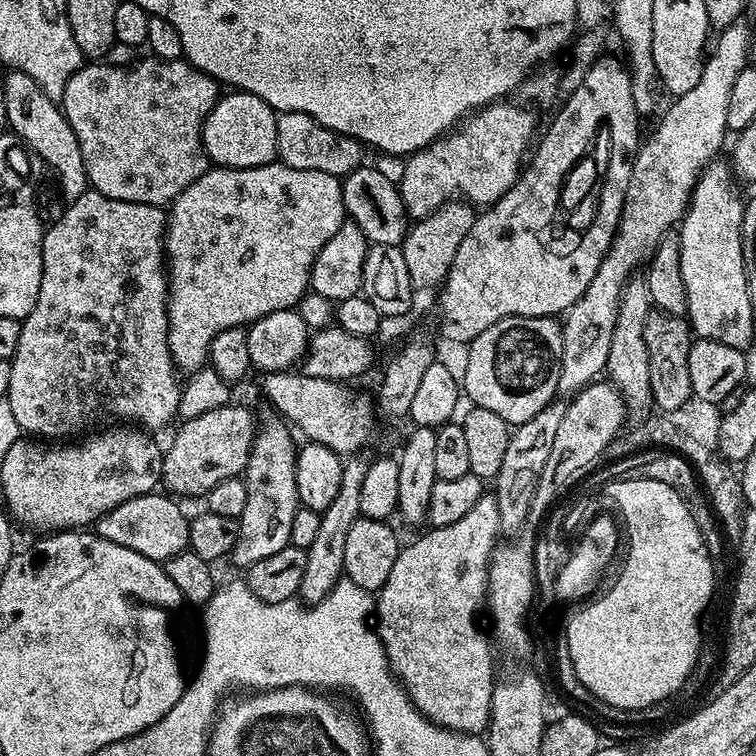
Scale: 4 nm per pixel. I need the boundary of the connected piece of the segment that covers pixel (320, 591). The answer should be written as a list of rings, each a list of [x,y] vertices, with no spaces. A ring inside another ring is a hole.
[[[352,454],[344,460],[342,466],[342,486],[338,486],[338,494],[330,506],[322,513],[318,522],[318,535],[310,542],[306,558],[306,570],[302,570],[302,586],[298,593],[301,601],[317,604],[344,576],[344,551],[346,550],[346,534],[350,534],[350,526],[361,519],[358,501],[362,495],[362,482],[366,479],[366,470],[370,463],[364,454]]]

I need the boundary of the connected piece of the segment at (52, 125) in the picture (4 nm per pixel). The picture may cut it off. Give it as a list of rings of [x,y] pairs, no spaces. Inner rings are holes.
[[[15,70],[5,73],[2,94],[6,98],[7,127],[20,137],[23,147],[37,161],[45,160],[52,167],[65,201],[77,200],[83,192],[89,191],[90,185],[78,138],[74,138],[74,130],[70,130],[70,122],[64,117],[63,107],[57,101],[51,100],[42,90],[42,86],[38,86],[38,82],[30,78],[30,74]]]

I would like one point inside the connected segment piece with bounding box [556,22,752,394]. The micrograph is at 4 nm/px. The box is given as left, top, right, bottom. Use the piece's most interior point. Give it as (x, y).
(671, 159)

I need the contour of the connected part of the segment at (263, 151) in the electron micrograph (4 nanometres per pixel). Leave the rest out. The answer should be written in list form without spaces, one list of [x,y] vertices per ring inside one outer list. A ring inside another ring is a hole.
[[[232,90],[229,96],[221,95],[216,105],[204,123],[204,149],[209,161],[218,168],[253,168],[266,166],[277,159],[276,147],[278,146],[278,126],[276,125],[277,111],[271,108],[262,98],[249,92]]]

